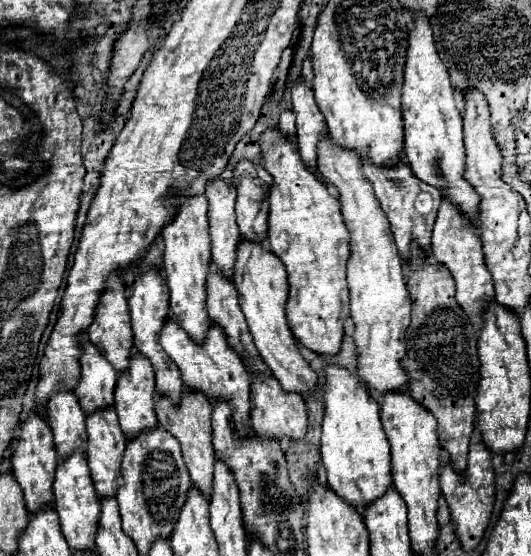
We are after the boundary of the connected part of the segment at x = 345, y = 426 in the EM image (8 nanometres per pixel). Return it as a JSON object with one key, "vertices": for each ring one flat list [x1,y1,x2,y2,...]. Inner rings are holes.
{"vertices":[[328,364,324,374,324,420,322,420,322,462,330,488,354,504,360,512,392,486,390,444,378,416,378,402,368,394,366,384,356,372]]}

